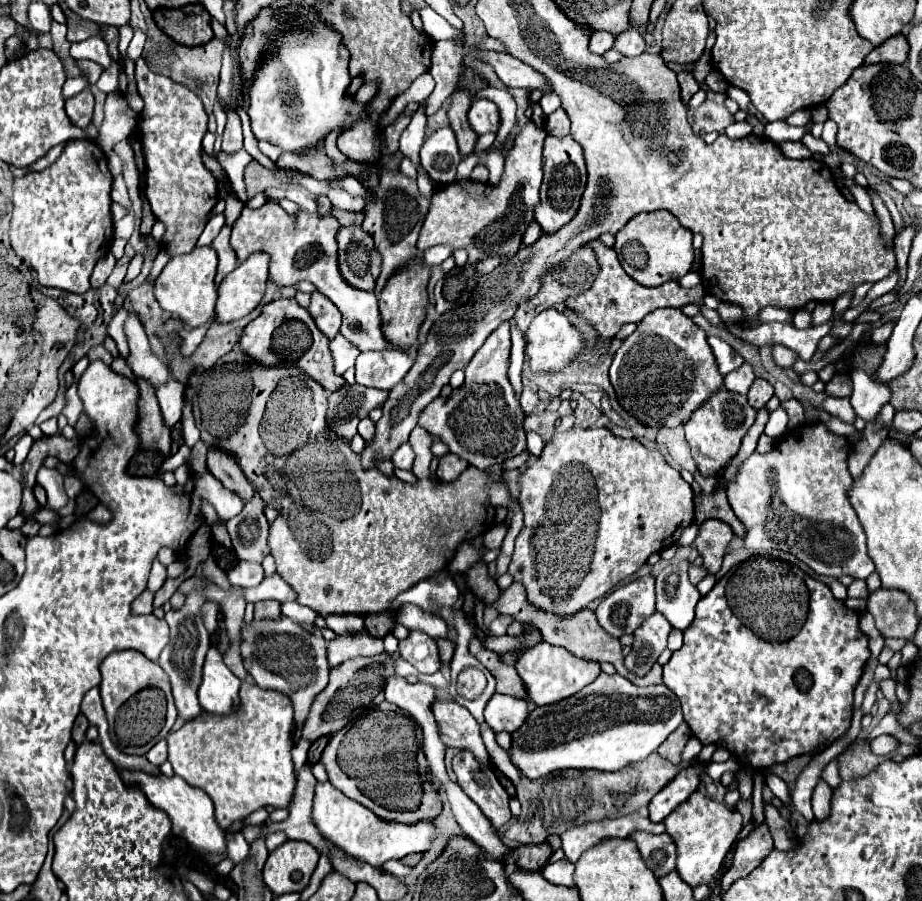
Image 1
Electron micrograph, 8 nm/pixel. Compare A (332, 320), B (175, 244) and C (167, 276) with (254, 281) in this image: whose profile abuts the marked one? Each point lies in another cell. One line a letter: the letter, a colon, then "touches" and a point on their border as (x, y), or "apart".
A: apart
B: apart
C: touches (216, 300)

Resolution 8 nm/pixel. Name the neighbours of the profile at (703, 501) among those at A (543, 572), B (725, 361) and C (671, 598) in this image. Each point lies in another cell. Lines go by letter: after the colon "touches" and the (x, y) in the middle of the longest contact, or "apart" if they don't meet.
A: touches (694, 509)
B: apart
C: apart

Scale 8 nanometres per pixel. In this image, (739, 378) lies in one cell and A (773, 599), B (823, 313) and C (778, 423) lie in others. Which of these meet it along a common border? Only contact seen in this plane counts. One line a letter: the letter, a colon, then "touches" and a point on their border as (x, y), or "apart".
A: apart
B: apart
C: apart

